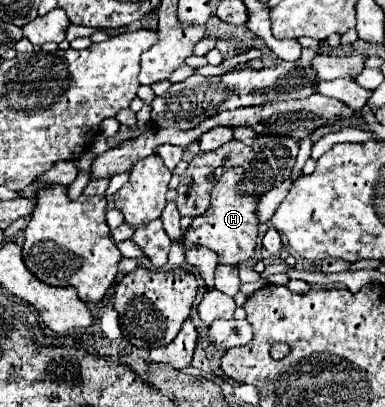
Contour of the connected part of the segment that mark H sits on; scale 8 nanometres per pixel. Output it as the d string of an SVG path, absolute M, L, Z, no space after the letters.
M228 168L222 178L212 188L212 204L206 210L204 216L198 216L192 220L190 228L184 232L184 244L188 246L206 246L214 250L220 256L220 264L238 266L240 262L246 262L254 254L256 238L258 238L258 216L256 206L260 198L256 194L240 194L240 182L244 180L244 170L240 168Z

